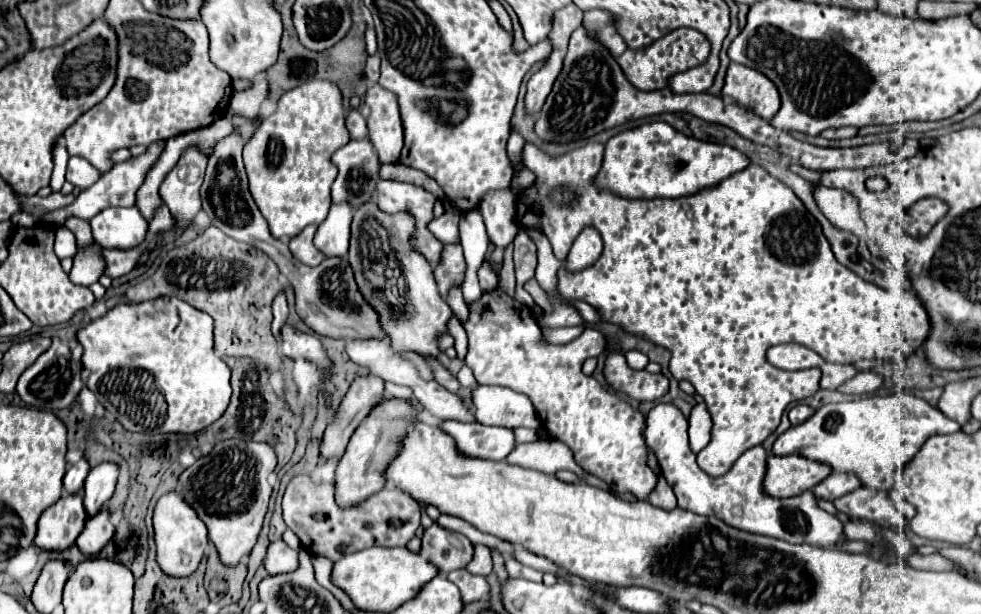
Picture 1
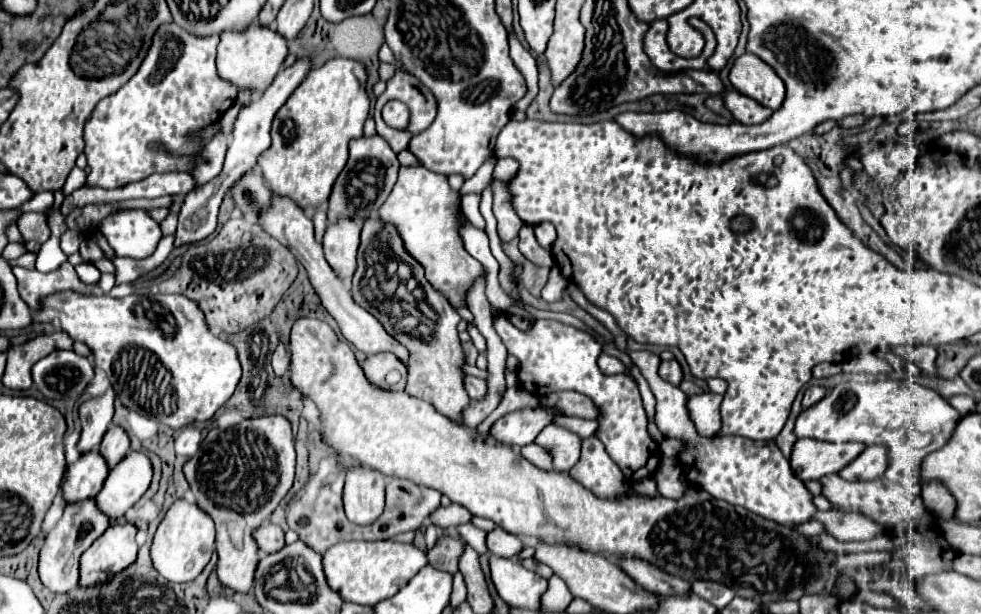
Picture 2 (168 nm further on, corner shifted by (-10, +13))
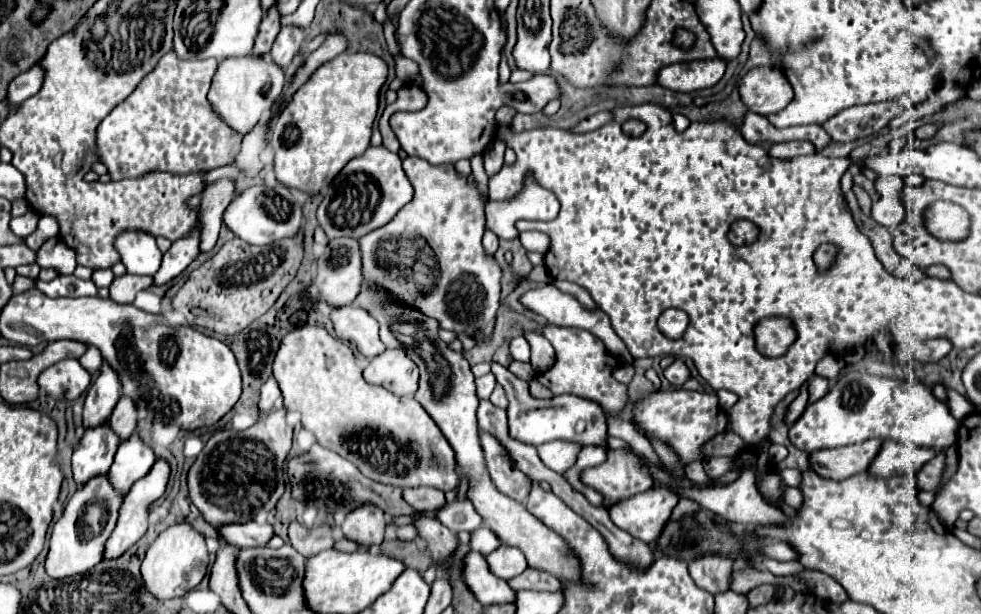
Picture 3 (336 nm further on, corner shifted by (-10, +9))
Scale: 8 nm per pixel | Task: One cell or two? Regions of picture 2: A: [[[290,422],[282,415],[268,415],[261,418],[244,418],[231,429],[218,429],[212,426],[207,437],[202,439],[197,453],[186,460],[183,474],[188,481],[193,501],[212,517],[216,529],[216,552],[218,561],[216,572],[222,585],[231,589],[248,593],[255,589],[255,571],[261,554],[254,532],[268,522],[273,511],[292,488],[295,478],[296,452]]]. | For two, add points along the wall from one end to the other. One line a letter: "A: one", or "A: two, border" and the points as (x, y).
A: one

